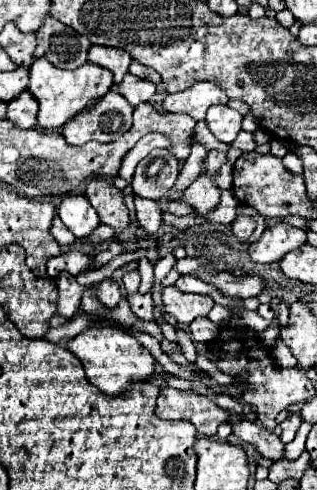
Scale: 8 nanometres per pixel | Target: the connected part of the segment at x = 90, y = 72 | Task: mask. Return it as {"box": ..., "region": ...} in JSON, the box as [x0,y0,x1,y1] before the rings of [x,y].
{"box":[29,59,113,129],"region":[[[37,59],[29,69],[29,91],[39,101],[39,125],[43,129],[59,129],[79,113],[91,109],[113,85],[113,73],[95,63],[85,63],[75,71],[63,71],[47,59]]]}

